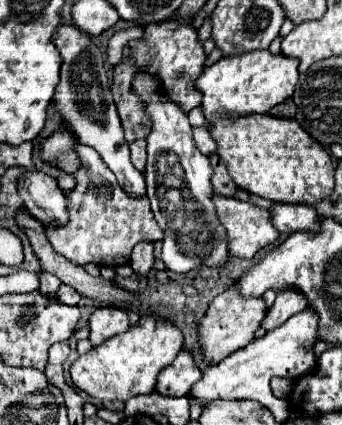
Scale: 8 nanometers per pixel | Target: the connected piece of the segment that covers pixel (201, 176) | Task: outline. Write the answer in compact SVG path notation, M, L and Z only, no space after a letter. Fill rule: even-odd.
M138 70L132 80L132 88L136 90L138 98L144 98L148 102L148 118L152 118L152 130L148 134L148 164L146 164L146 194L152 204L152 212L160 228L166 232L164 236L164 248L162 248L162 260L168 270L172 272L190 272L198 264L206 266L222 266L228 258L228 246L226 246L226 234L220 226L214 204L210 200L212 184L212 168L210 162L200 150L196 150L194 138L192 138L192 126L188 122L188 116L176 102L168 102L164 94L158 94L156 90L158 78L152 78L152 74ZM166 162L176 162L176 168L172 170Z

